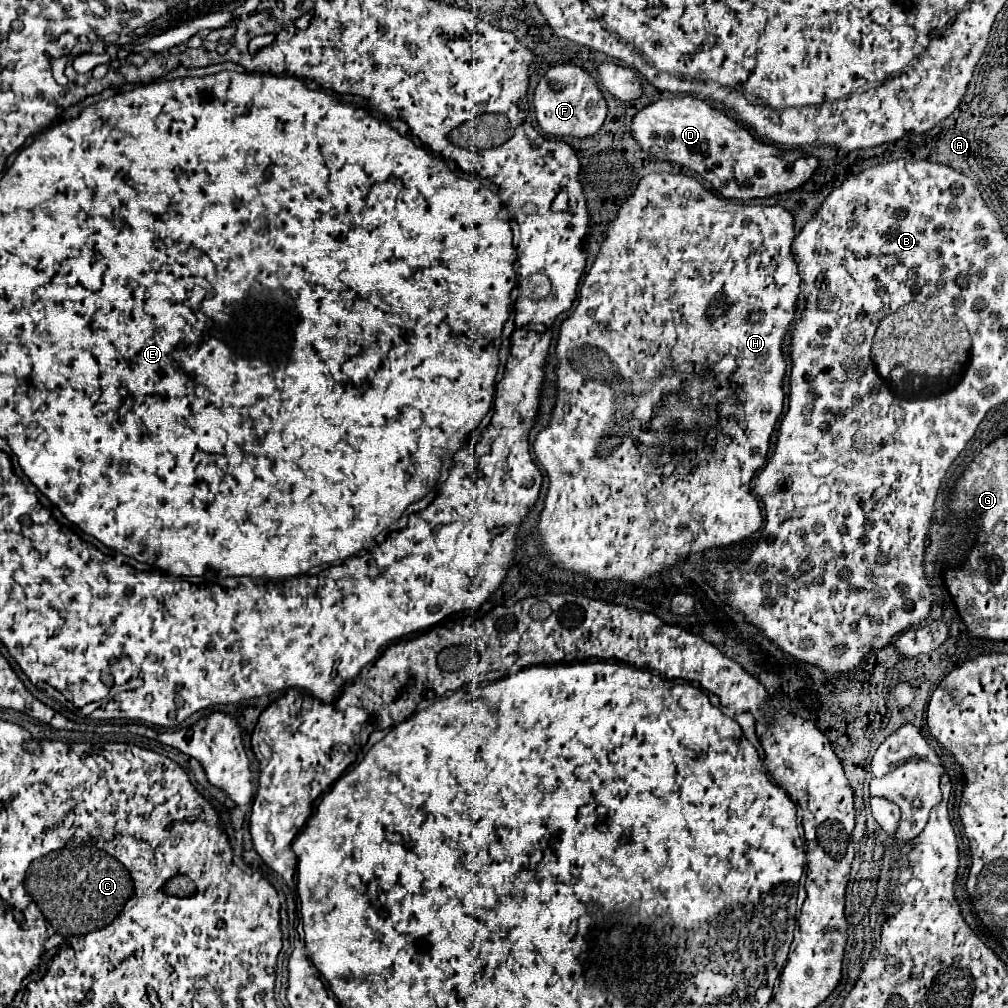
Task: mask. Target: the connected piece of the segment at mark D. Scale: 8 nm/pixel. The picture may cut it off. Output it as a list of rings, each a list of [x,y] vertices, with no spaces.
[[[689,95],[649,103],[633,117],[631,133],[643,151],[697,171],[729,201],[771,197],[795,189],[805,183],[819,165],[817,157],[759,143],[723,111]]]

